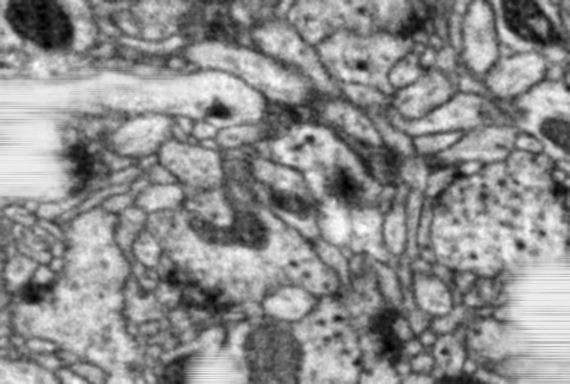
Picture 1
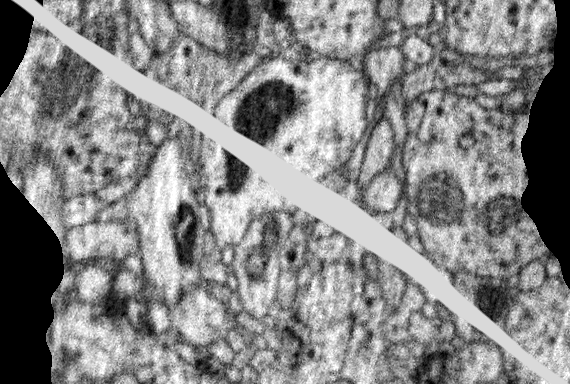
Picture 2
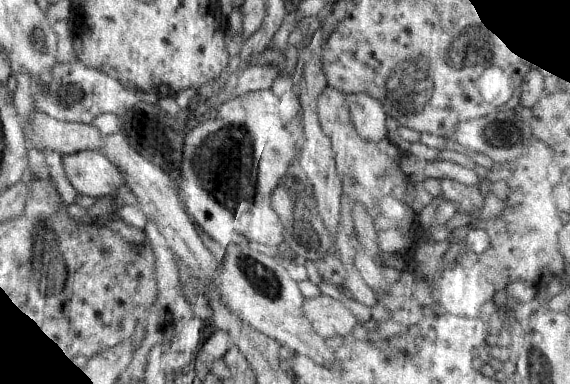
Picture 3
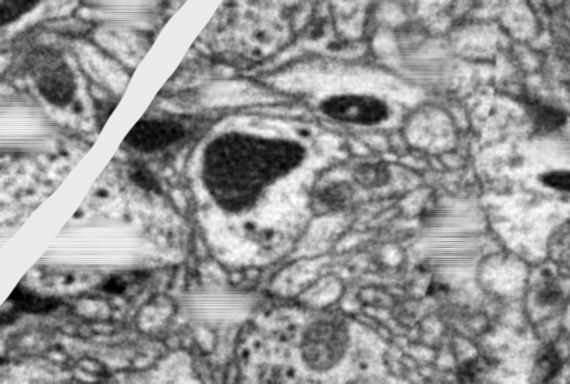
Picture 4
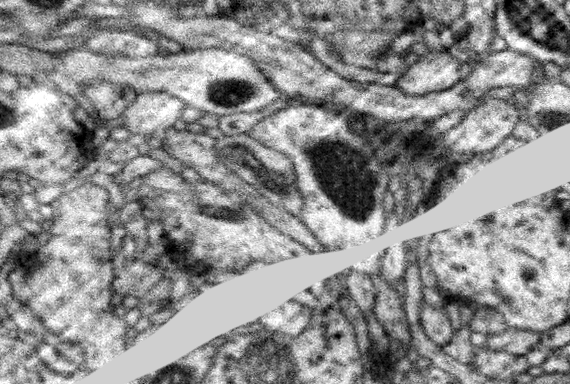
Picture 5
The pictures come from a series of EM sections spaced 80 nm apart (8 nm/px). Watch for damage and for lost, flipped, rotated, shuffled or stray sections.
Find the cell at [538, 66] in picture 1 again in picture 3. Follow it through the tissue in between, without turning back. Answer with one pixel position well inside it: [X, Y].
[44, 132]

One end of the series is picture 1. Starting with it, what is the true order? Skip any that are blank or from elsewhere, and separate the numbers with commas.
1, 5, 3, 4, 2

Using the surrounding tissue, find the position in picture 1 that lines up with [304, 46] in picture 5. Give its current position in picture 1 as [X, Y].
[304, 61]

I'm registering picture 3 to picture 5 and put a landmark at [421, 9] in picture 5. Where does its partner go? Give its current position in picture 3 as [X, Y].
[64, 230]

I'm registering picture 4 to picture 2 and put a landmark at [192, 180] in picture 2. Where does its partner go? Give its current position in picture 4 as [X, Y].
[285, 105]

